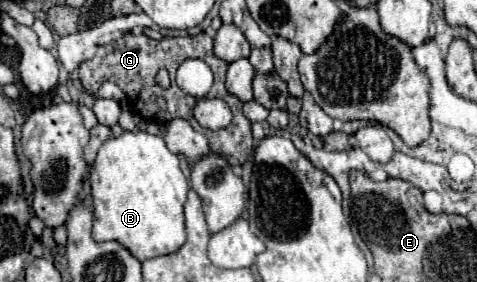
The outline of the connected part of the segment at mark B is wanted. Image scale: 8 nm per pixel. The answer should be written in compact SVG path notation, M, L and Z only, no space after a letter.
M126 131L98 149L90 171L94 241L118 241L138 261L168 255L186 241L184 203L188 181L180 169L178 155L170 153L164 139L146 131Z

